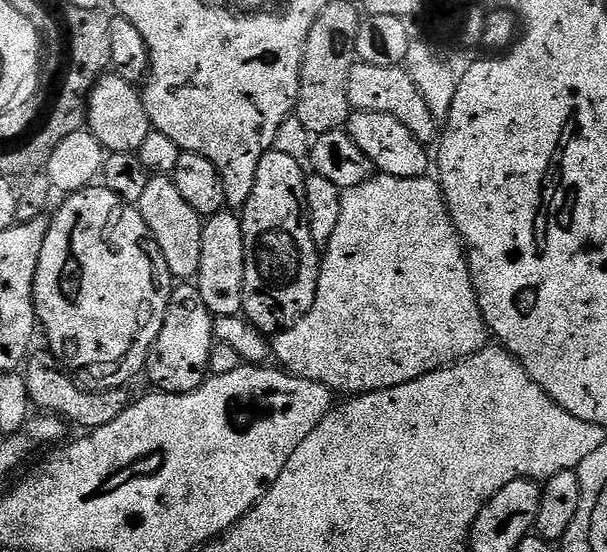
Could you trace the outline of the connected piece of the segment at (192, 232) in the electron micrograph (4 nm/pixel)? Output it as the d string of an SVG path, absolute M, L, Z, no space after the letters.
M150 176L139 208L143 223L147 223L163 259L167 259L171 275L175 279L196 278L199 255L203 255L203 218L195 211L195 207L183 200L183 195L179 195L179 187L175 187L172 176Z

